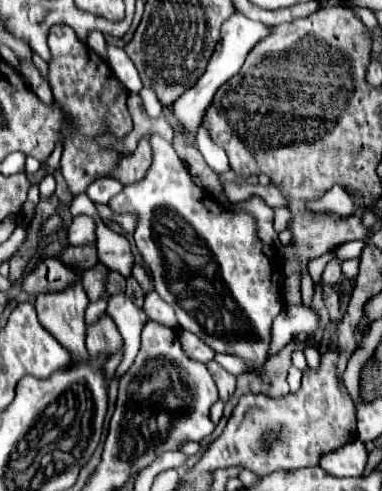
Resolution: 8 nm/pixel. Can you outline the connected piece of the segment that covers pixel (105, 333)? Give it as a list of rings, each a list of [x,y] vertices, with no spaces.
[[[104,313],[96,323],[86,327],[86,349],[92,357],[100,353],[112,355],[120,347],[122,347],[122,337],[108,313]]]

